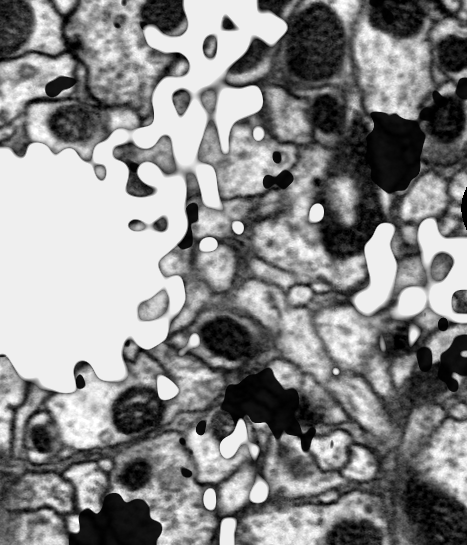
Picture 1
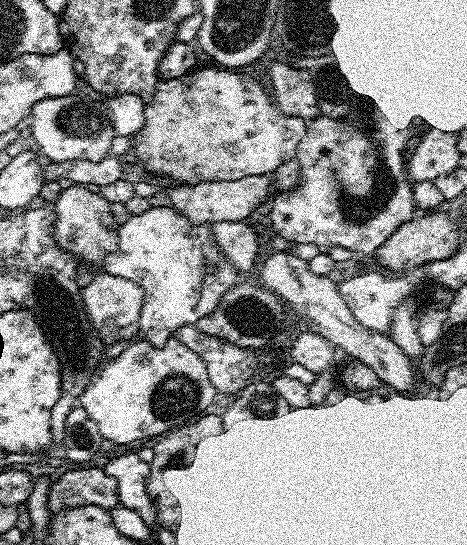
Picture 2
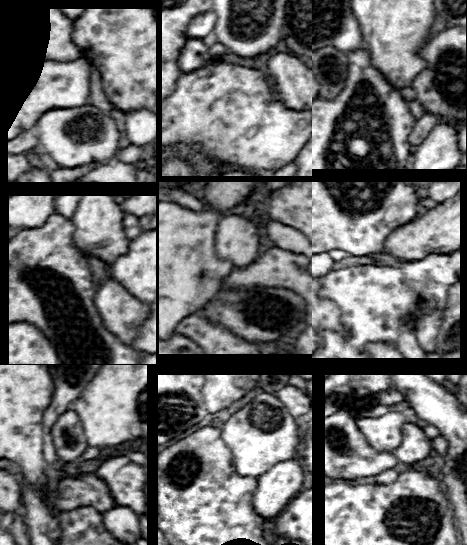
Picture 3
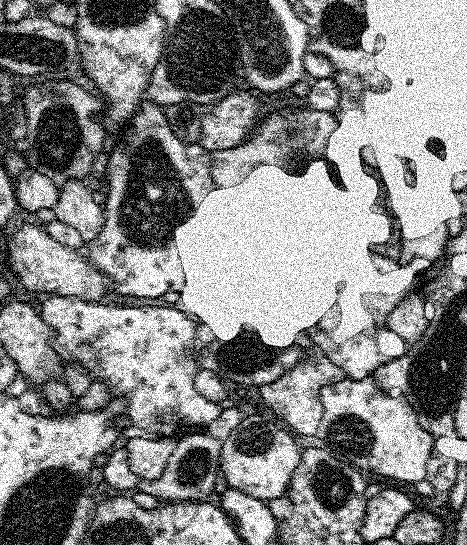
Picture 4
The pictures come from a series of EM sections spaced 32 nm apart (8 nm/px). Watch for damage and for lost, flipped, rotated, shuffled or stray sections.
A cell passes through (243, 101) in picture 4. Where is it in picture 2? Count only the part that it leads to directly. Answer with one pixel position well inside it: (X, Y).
(295, 93)

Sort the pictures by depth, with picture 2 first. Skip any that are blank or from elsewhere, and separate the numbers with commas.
2, 1, 3, 4

